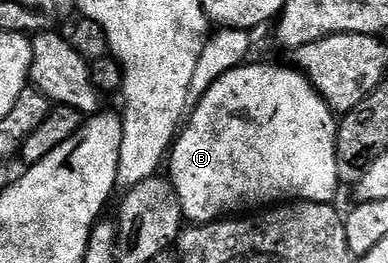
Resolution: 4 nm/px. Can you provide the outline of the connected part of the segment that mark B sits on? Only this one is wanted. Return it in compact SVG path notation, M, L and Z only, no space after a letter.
M255 62L233 67L205 92L199 103L193 106L185 125L180 129L174 146L171 147L169 155L169 166L171 162L171 174L169 181L171 187L177 192L179 203L183 209L184 219L191 224L202 224L205 222L217 222L224 216L235 216L240 212L251 212L256 208L266 207L268 204L279 204L284 200L298 200L300 202L326 202L332 201L341 183L337 176L337 152L335 151L335 132L337 129L336 115L332 114L325 100L313 88L313 84L298 68L287 66L270 66L267 62Z

